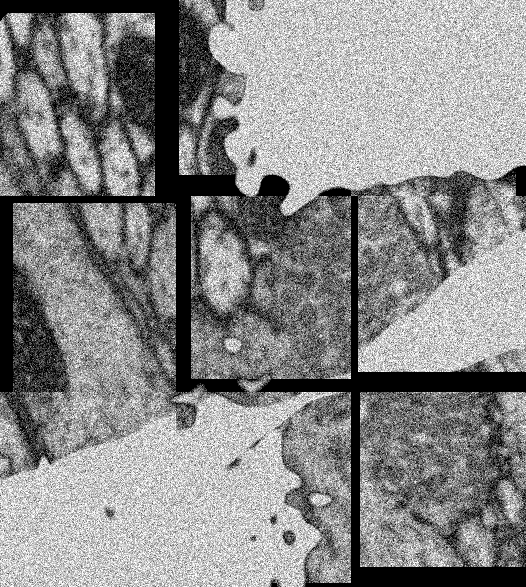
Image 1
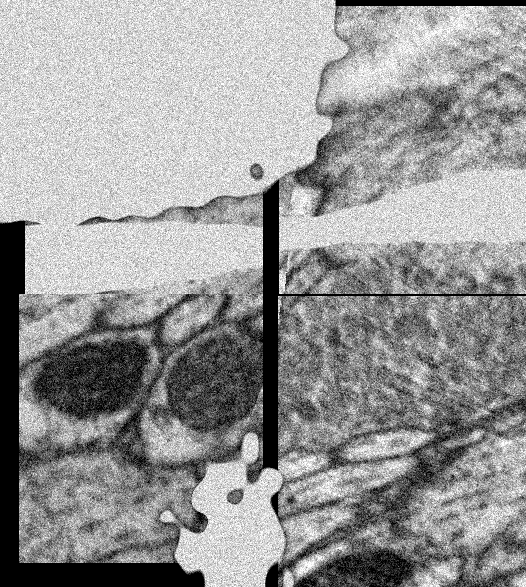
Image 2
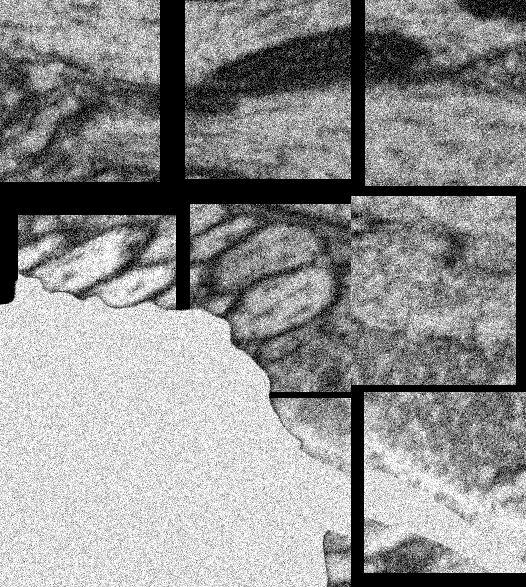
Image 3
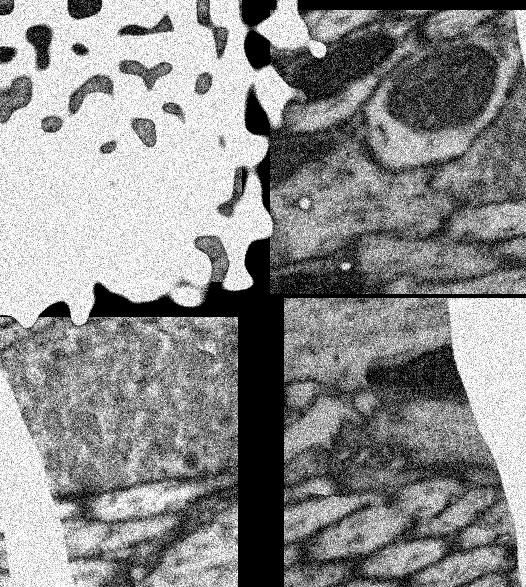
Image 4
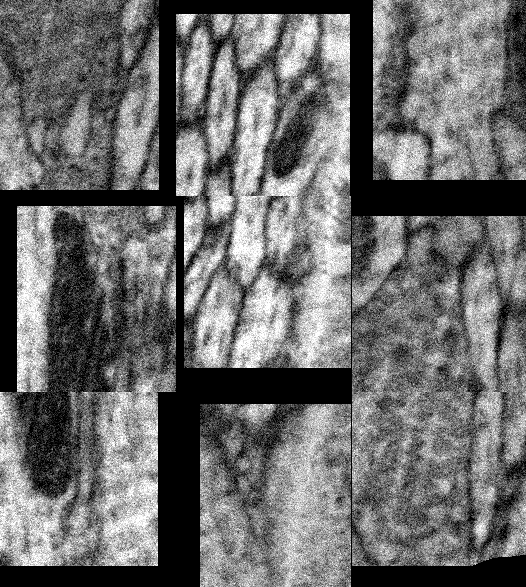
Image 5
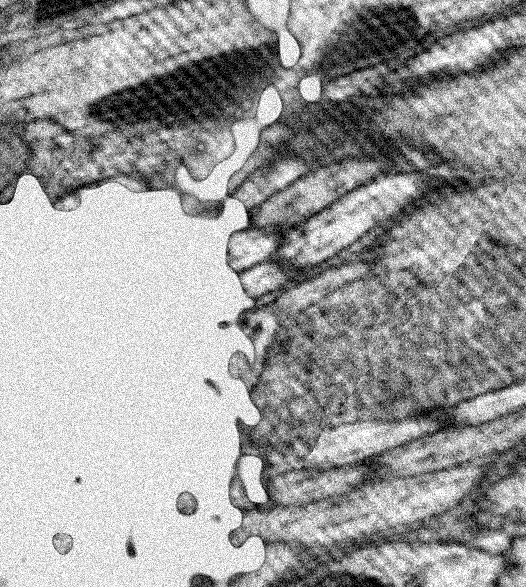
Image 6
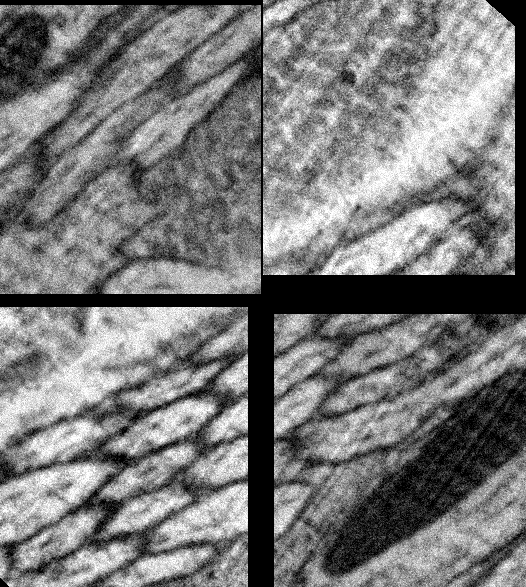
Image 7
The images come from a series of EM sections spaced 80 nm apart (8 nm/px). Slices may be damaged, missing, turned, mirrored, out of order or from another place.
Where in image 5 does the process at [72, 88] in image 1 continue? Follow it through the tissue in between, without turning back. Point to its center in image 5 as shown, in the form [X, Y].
[259, 106]

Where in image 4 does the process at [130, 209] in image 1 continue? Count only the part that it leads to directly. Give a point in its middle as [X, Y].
[460, 515]

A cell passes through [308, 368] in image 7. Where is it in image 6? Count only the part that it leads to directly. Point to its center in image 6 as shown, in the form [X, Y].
[242, 250]

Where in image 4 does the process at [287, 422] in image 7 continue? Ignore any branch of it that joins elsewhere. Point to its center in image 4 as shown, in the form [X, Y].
[400, 561]

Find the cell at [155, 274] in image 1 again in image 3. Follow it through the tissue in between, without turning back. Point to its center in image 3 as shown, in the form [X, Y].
[273, 248]

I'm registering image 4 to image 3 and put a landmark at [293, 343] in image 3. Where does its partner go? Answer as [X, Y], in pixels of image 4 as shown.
[10, 338]

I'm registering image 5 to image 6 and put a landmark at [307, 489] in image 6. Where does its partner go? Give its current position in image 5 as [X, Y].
[513, 295]

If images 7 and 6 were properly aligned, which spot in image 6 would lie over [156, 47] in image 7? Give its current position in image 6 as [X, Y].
[436, 493]

